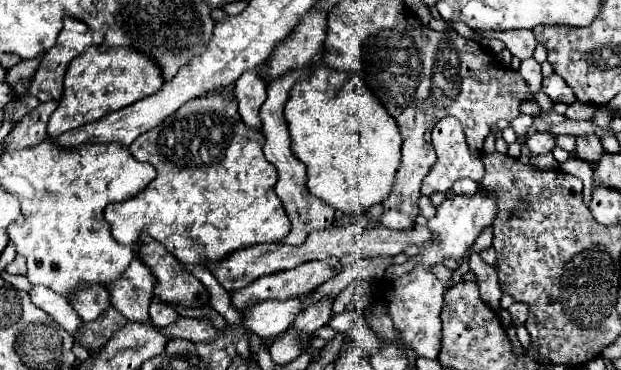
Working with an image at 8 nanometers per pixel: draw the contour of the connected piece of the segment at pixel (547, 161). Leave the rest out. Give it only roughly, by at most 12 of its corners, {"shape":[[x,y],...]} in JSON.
{"shape":[[552,153],[532,155],[530,163],[540,169],[558,167]]}

